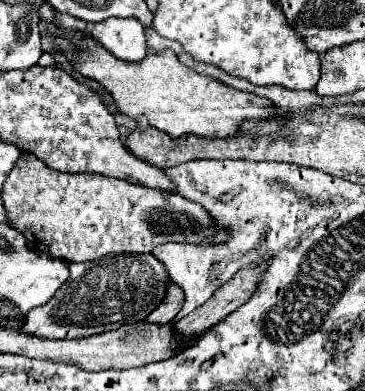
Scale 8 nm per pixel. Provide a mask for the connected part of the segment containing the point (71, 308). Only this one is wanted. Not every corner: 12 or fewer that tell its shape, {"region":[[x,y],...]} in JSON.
{"region":[[153,254],[69,262],[19,332],[75,340],[145,320],[169,274]]}

